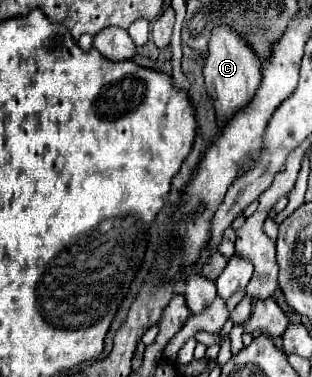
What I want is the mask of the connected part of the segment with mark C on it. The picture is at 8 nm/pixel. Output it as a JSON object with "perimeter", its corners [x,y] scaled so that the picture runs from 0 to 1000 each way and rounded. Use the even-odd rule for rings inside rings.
{"perimeter":[[[692,69],[667,111],[667,143],[654,159],[654,207],[673,265],[692,286],[699,329],[718,329],[756,292],[788,281],[833,228],[833,154],[821,149],[814,127],[744,80],[744,69]]]}

